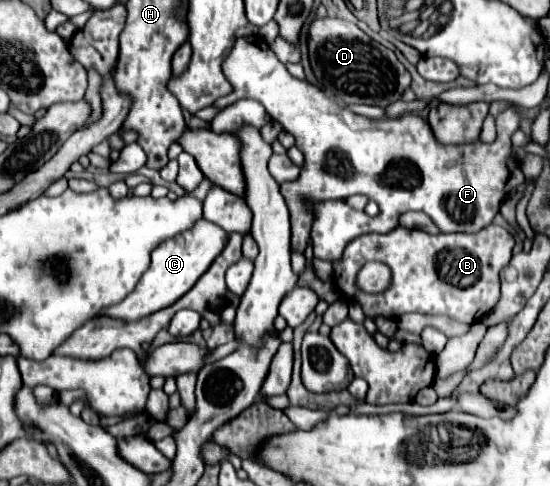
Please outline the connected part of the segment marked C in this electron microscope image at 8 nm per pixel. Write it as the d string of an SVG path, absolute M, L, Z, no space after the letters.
M200 219L194 225L194 229L162 241L152 251L152 263L150 263L148 271L140 277L134 291L128 293L124 301L104 307L96 317L106 315L112 319L122 319L122 321L140 321L160 309L170 307L172 303L176 303L184 293L188 293L194 287L194 283L200 279L200 275L220 255L220 251L226 245L226 239L228 239L226 231L222 231L218 225L212 225L212 223L206 223L204 219Z

